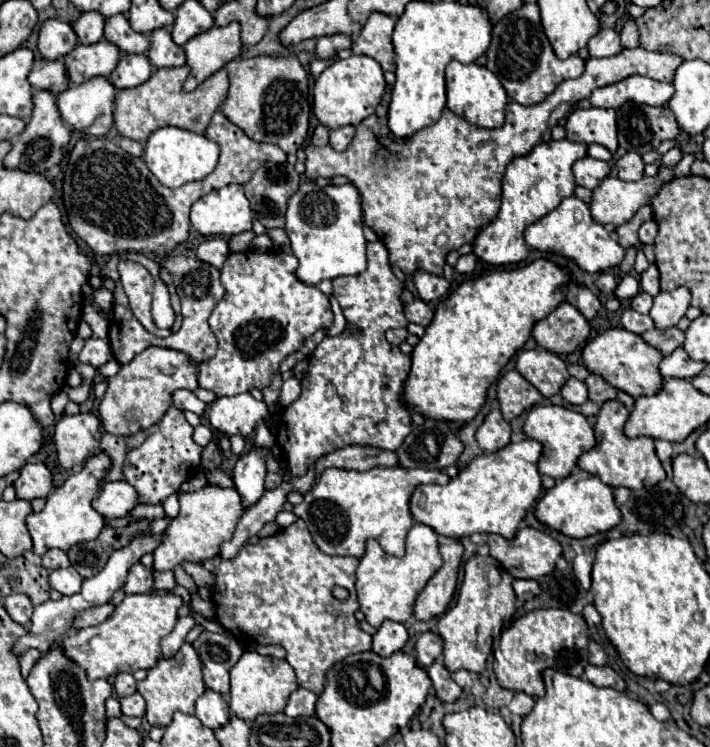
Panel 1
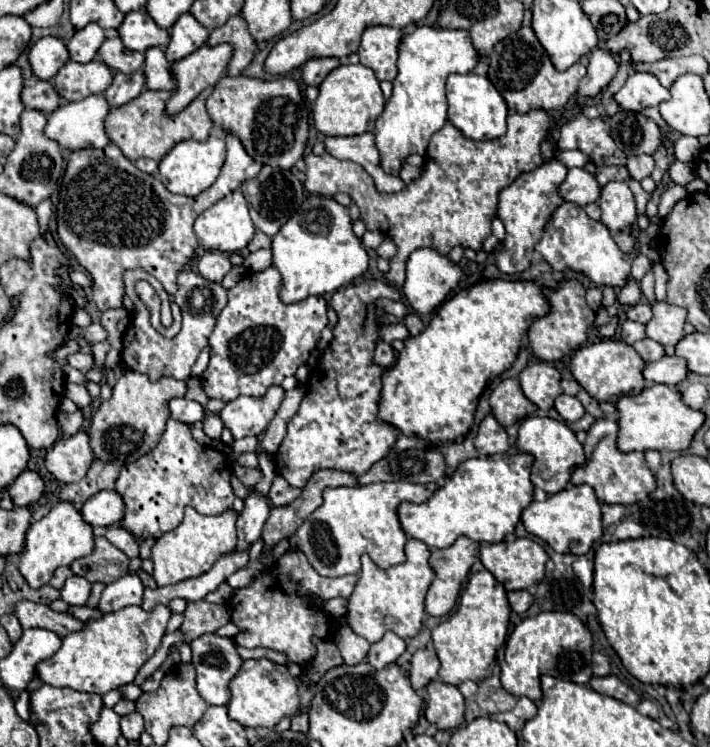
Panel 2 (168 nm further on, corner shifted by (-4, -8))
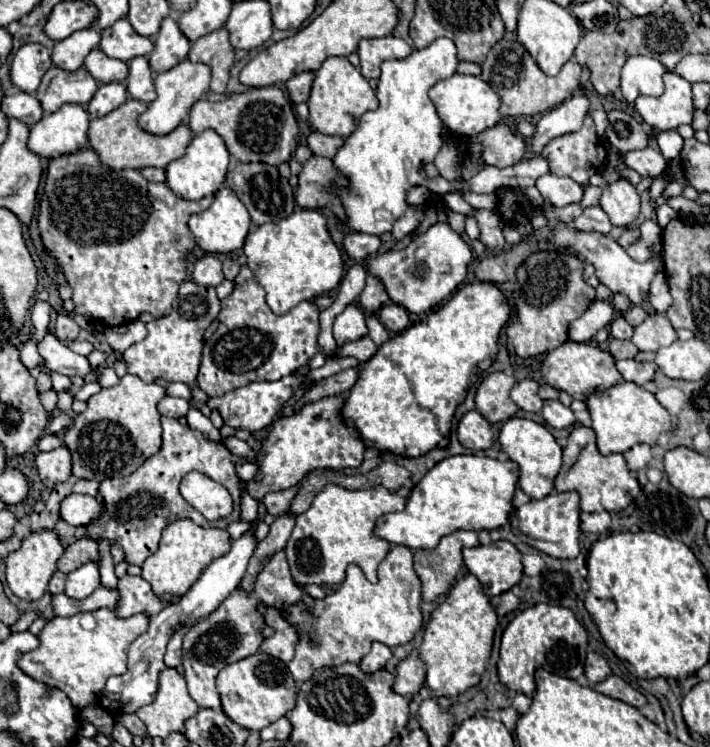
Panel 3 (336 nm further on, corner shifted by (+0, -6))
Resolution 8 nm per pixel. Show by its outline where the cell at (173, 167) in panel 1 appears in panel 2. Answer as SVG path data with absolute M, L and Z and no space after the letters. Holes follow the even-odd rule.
M212 134L208 140L204 142L196 142L196 140L186 140L176 144L160 162L160 170L158 170L158 178L160 182L172 192L172 194L182 194L182 196L198 196L204 190L208 190L218 174L220 168L224 164L226 158L226 146L224 140L216 134Z

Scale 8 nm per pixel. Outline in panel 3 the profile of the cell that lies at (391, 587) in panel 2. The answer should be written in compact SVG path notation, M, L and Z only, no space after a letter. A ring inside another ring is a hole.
M390 548L378 568L376 584L368 582L358 566L348 566L346 580L334 594L316 600L312 614L308 614L306 606L290 606L284 610L286 620L302 634L300 644L296 644L296 656L288 664L290 672L294 672L294 680L300 684L308 680L314 670L324 666L340 666L344 662L356 664L370 652L372 642L382 642L390 648L410 642L422 628L420 602L422 590L414 572L414 556L410 548Z

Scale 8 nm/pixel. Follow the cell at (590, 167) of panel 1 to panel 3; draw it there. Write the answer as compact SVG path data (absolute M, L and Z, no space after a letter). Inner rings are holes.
M546 174L536 180L536 188L546 202L552 202L558 208L572 202L580 202L584 196L584 188L578 182L574 182L570 176Z

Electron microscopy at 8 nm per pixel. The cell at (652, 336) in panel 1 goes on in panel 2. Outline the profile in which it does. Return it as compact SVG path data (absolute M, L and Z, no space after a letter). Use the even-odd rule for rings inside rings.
M644 338L640 342L634 342L632 348L642 356L642 360L660 360L664 356L664 346L660 346L658 342L650 340L650 338Z

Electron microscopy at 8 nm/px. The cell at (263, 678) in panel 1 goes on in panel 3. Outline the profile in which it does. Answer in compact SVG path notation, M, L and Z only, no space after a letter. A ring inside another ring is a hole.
M262 652L228 664L228 668L220 672L216 686L226 716L248 730L262 730L270 726L278 718L286 716L296 704L296 684L288 666L282 660L264 656Z

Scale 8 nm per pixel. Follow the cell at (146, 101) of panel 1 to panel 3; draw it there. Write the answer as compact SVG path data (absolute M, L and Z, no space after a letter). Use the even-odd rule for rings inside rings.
M128 98L120 108L112 110L110 114L92 120L90 130L88 130L88 138L92 148L100 154L100 158L110 166L110 168L146 168L146 166L156 166L156 168L164 168L168 166L172 160L178 160L180 156L184 156L186 148L190 146L194 134L188 126L188 122L182 122L176 130L172 130L170 134L164 136L156 136L146 132L144 128L140 128L138 118L140 114L148 108L148 104Z

